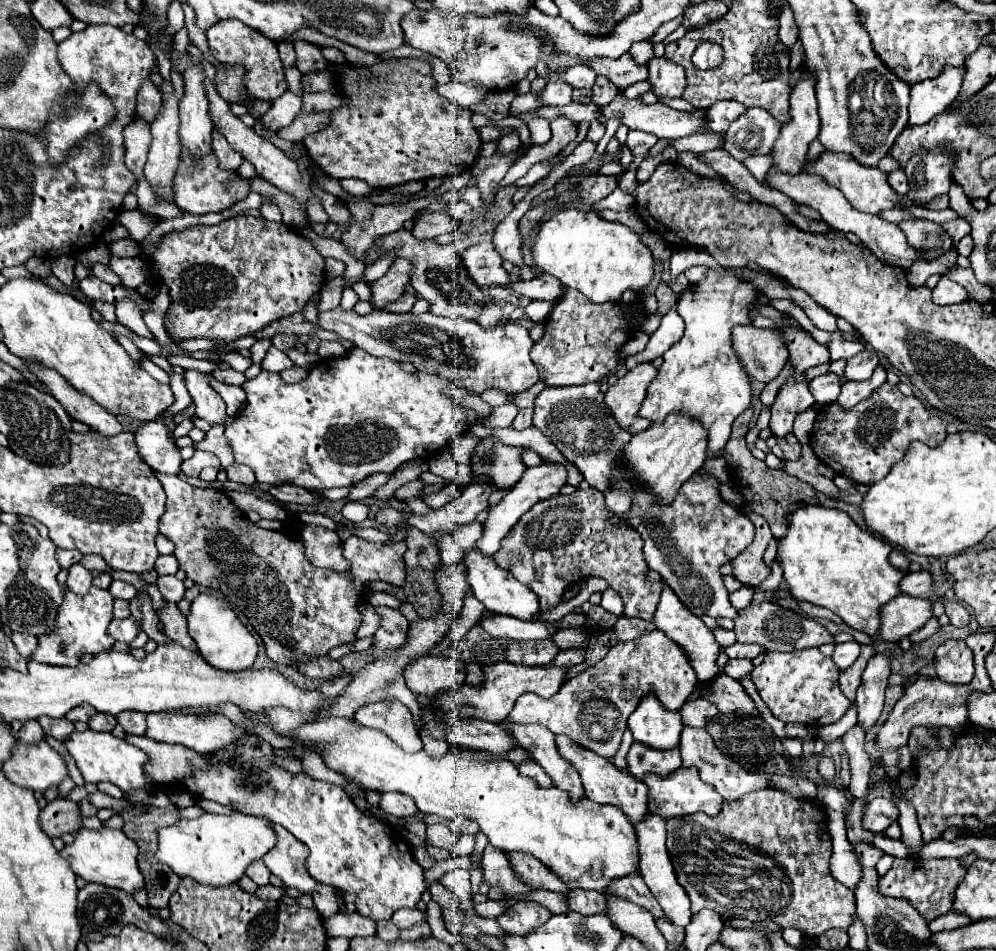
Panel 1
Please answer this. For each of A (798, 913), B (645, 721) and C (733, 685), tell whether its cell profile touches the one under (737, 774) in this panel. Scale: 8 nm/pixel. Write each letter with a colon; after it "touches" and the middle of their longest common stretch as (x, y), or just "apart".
A: touches (744, 793)
B: touches (680, 735)
C: apart

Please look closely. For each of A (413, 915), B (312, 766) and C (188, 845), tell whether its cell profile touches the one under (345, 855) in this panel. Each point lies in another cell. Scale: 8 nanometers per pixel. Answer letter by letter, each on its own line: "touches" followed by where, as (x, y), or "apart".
A: touches (402, 907)
B: touches (324, 781)
C: touches (255, 815)

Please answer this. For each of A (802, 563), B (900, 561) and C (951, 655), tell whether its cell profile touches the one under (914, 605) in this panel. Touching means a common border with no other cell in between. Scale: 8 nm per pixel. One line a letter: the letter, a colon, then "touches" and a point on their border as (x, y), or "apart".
A: touches (880, 613)
B: apart
C: apart

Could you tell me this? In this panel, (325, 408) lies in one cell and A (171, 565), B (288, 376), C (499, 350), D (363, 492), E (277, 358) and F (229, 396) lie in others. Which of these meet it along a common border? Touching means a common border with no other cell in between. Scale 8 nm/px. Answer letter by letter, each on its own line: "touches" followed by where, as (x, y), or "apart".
A: apart
B: touches (292, 383)
C: touches (376, 355)
D: touches (369, 476)
E: touches (270, 371)
F: touches (245, 400)

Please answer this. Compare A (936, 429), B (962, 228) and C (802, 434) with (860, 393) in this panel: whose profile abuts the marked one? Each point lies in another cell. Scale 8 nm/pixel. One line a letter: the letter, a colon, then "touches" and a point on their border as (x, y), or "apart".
A: touches (861, 400)
B: apart
C: apart

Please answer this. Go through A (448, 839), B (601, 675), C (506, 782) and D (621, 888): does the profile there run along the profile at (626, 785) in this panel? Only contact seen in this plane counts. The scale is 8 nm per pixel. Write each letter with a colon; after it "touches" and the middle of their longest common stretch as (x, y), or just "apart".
A: apart
B: touches (583, 747)
C: touches (611, 805)
D: apart

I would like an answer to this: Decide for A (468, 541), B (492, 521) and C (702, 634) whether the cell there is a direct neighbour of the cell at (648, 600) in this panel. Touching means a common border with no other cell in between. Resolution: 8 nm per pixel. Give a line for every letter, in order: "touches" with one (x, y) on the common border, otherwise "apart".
A: apart
B: touches (519, 519)
C: touches (658, 603)

